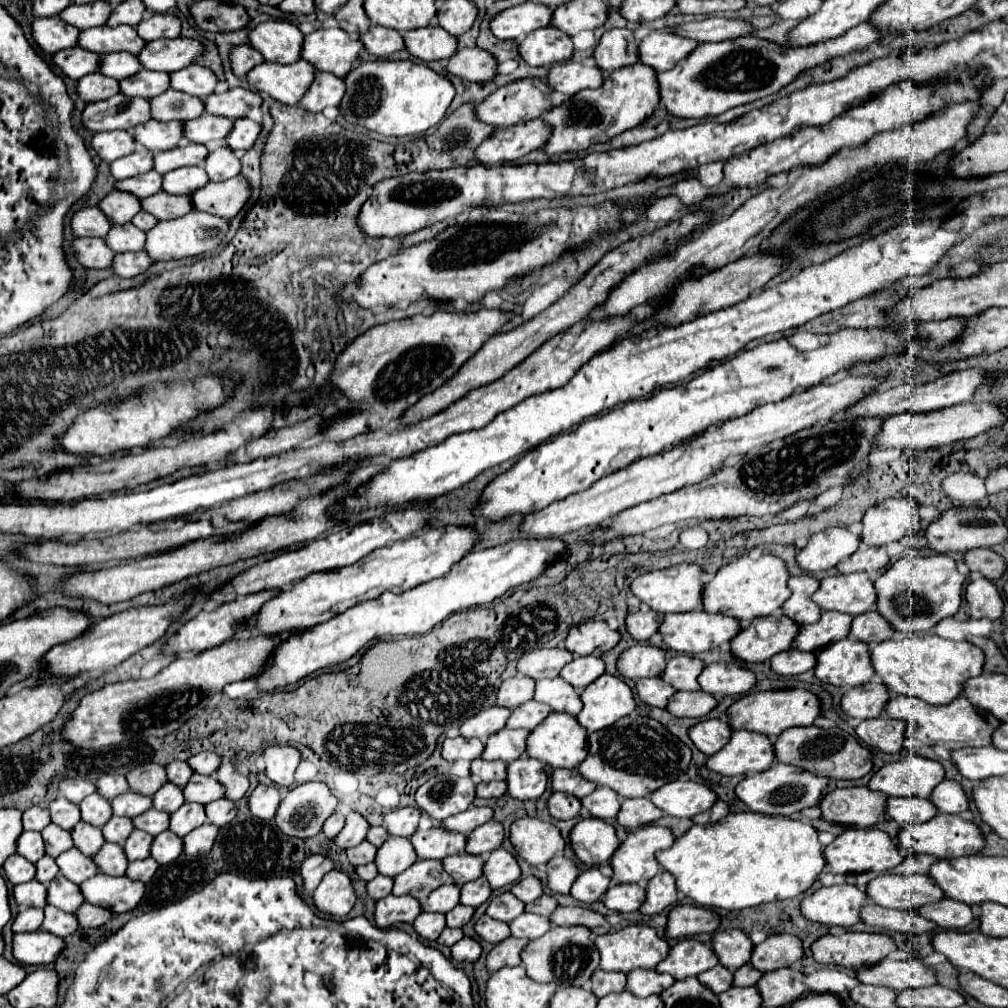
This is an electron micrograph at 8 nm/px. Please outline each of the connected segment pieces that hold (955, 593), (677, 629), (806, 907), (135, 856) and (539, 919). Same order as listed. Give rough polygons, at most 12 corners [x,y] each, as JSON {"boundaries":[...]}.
{"boundaries":[[[947,554],[905,556],[877,576],[875,608],[897,632],[959,610]],[[705,610],[667,614],[663,644],[699,654],[729,642],[737,618]],[[851,884],[819,888],[801,900],[811,922],[849,928],[867,894]],[[133,830],[123,846],[127,860],[149,858],[153,836]],[[525,912],[509,922],[511,936],[535,940],[551,928],[549,918]]]}

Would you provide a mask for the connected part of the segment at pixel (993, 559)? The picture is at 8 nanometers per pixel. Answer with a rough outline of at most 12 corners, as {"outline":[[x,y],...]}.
{"outline":[[989,548],[963,556],[971,572],[999,580],[1005,560]]}

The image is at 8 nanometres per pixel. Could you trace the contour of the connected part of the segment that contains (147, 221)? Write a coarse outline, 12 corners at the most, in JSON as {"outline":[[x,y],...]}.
{"outline":[[139,212],[133,216],[131,224],[135,224],[139,230],[147,232],[157,224],[157,218]]}

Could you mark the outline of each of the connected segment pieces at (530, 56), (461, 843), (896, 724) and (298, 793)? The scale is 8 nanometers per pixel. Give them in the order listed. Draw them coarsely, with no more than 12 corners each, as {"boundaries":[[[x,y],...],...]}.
{"boundaries":[[[547,26],[521,40],[517,52],[529,66],[569,60],[573,44]],[[443,828],[409,840],[419,860],[443,860],[465,850],[465,836]],[[879,716],[863,720],[855,734],[869,748],[899,752],[905,722]],[[307,782],[281,800],[275,824],[311,838],[335,812],[323,782]]]}

